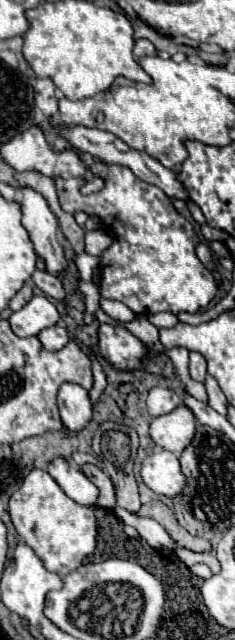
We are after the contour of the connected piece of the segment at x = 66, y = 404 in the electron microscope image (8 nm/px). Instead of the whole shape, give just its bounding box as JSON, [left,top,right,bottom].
[57,383,91,431]

